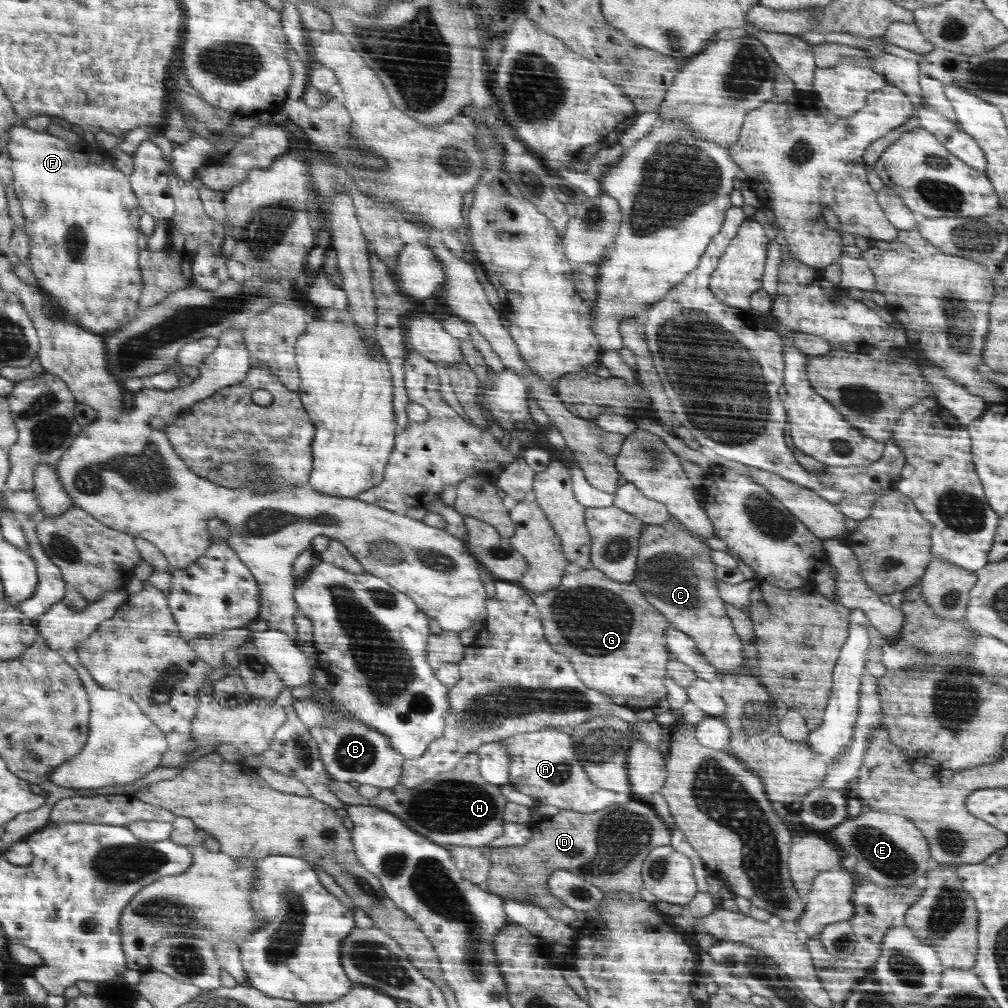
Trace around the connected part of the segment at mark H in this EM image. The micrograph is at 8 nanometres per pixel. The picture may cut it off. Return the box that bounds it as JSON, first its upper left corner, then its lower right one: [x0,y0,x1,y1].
[329,753,506,847]

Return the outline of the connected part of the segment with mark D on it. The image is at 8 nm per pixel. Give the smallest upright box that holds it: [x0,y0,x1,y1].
[484,800,671,927]

